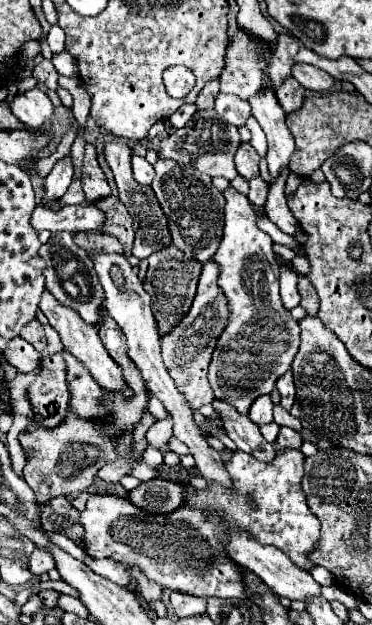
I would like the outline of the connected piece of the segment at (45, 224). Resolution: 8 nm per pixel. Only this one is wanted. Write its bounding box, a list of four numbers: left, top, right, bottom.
[32,203,106,233]

